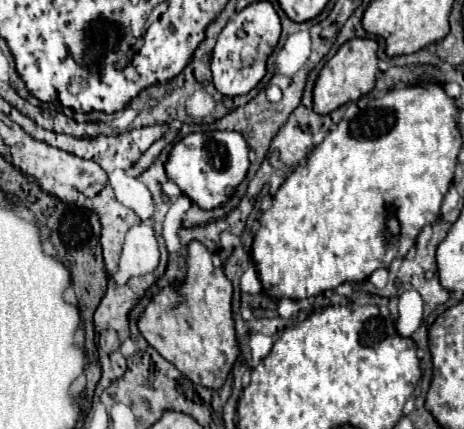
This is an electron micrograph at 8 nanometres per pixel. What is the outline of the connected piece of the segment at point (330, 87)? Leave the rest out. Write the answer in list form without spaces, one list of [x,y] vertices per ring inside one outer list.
[[[352,38],[338,48],[338,52],[320,70],[316,84],[314,84],[312,104],[314,104],[316,114],[330,114],[342,104],[358,100],[362,94],[368,94],[374,88],[376,74],[378,74],[376,48],[378,44],[372,38]]]

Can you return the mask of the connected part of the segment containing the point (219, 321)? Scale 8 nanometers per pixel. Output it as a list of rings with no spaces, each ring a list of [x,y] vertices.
[[[192,240],[186,256],[186,276],[162,288],[138,318],[138,330],[168,362],[176,364],[194,384],[220,388],[238,358],[232,320],[232,282],[212,264],[204,244]]]

